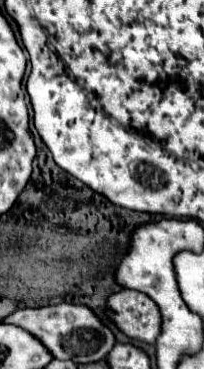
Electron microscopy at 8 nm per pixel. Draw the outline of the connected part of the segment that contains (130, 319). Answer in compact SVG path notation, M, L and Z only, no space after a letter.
M120 289L108 297L106 309L110 309L110 321L128 339L152 345L160 335L162 319L158 307L148 295L140 291Z

